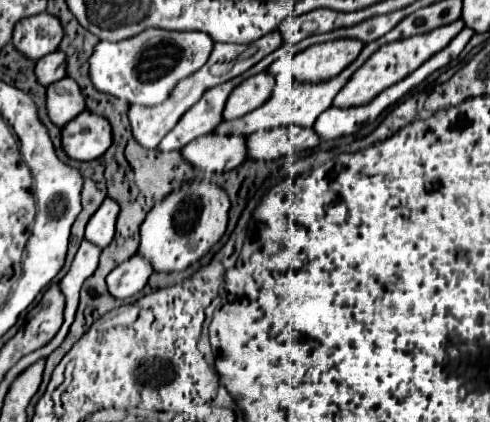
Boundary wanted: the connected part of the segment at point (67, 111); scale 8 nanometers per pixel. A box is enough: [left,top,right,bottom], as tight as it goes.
[47,76,85,128]

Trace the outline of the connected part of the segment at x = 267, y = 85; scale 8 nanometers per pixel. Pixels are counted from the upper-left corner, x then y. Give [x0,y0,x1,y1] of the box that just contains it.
[223,72,275,120]

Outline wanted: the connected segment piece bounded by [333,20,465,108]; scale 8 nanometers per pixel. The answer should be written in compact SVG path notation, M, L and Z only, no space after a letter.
M455 20L447 26L441 26L441 28L435 28L431 32L425 32L425 34L417 34L417 36L411 36L411 38L403 38L403 40L397 40L397 42L391 42L391 44L385 44L383 48L379 48L353 76L351 80L341 88L341 92L335 96L333 104L339 106L339 108L349 108L349 106L359 106L359 104L367 104L371 102L377 94L381 94L385 88L397 84L399 80L403 80L407 74L415 72L425 60L429 60L433 54L437 54L439 50L443 50L455 36L457 32L461 32L465 28L465 22L461 20Z

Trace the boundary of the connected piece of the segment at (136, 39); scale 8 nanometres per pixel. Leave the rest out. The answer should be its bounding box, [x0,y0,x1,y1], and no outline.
[91,28,213,104]

